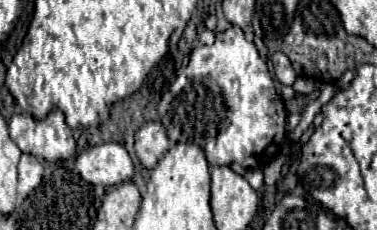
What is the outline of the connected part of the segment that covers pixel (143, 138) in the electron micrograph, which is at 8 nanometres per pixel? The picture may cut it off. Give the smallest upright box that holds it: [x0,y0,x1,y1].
[136,122,168,170]

